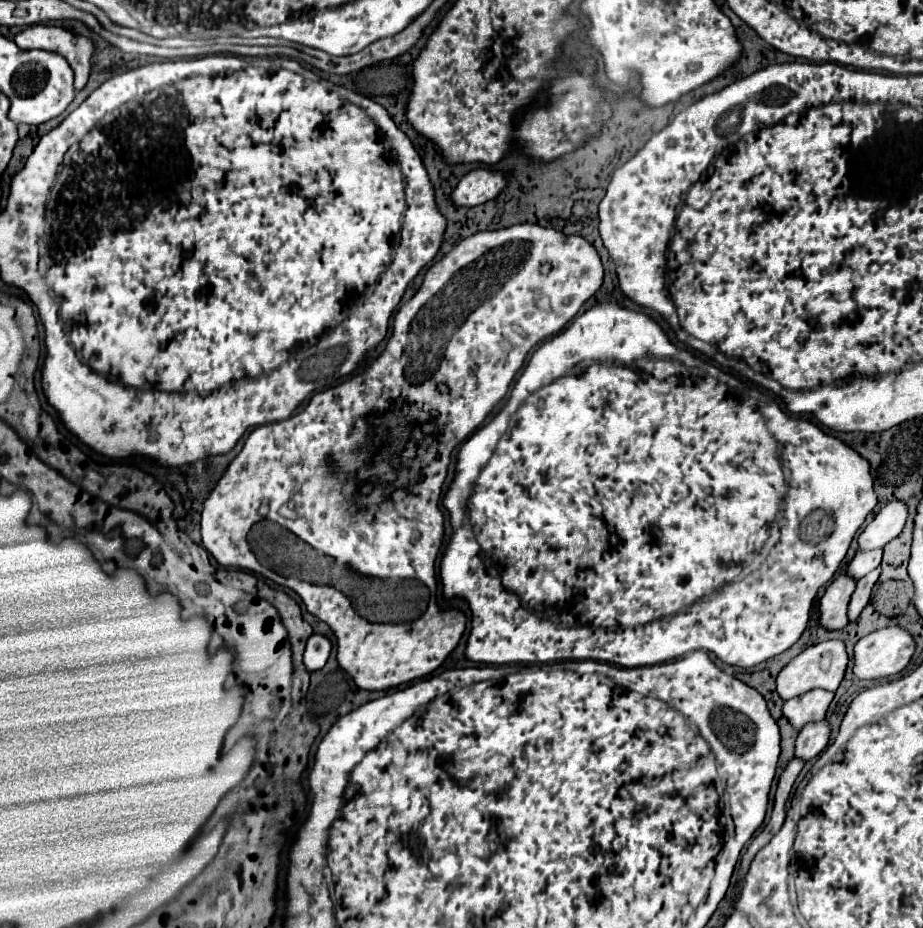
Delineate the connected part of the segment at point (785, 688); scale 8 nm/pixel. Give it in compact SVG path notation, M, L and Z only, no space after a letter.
M824 641L818 645L812 645L804 649L800 655L796 655L776 677L776 691L782 697L782 701L788 701L792 697L800 697L812 689L824 689L824 691L836 691L844 671L848 665L848 655L842 641Z

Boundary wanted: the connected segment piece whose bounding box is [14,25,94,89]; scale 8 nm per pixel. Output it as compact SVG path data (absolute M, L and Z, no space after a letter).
M32 25L14 35L20 49L42 49L62 55L74 71L74 87L82 89L90 75L90 59L94 43L86 37L72 35L70 31L54 25Z

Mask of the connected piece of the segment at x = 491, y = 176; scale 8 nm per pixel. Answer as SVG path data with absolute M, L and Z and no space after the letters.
M474 169L466 173L458 187L450 193L450 201L456 207L474 207L494 199L506 185L506 179L500 171Z

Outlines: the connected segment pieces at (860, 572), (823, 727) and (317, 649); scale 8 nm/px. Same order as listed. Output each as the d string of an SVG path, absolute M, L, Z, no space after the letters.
M876 549L872 553L856 553L856 557L852 559L852 563L848 565L846 575L852 577L854 581L858 581L866 573L870 573L872 569L876 569L880 565L880 559L882 559L882 549Z
M826 721L806 725L798 733L798 739L796 739L796 753L794 753L796 759L810 761L810 759L818 757L822 753L822 749L826 747L828 737L830 737L830 727Z
M312 635L306 643L306 651L304 651L304 667L312 673L318 671L326 665L328 655L330 655L330 641L324 635Z

